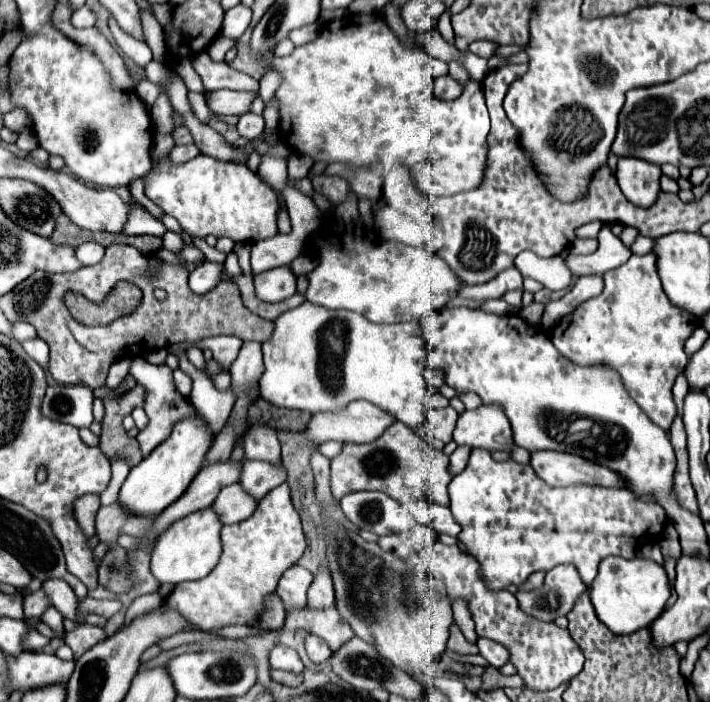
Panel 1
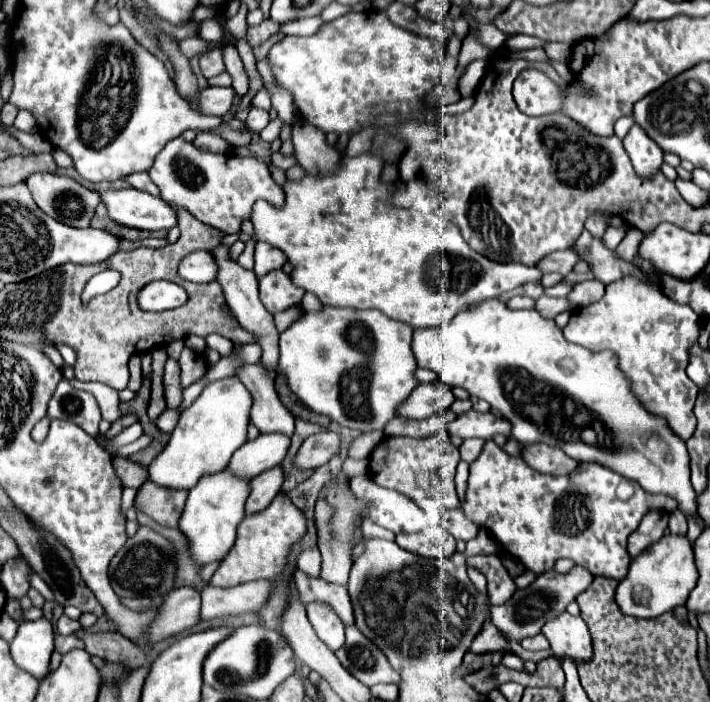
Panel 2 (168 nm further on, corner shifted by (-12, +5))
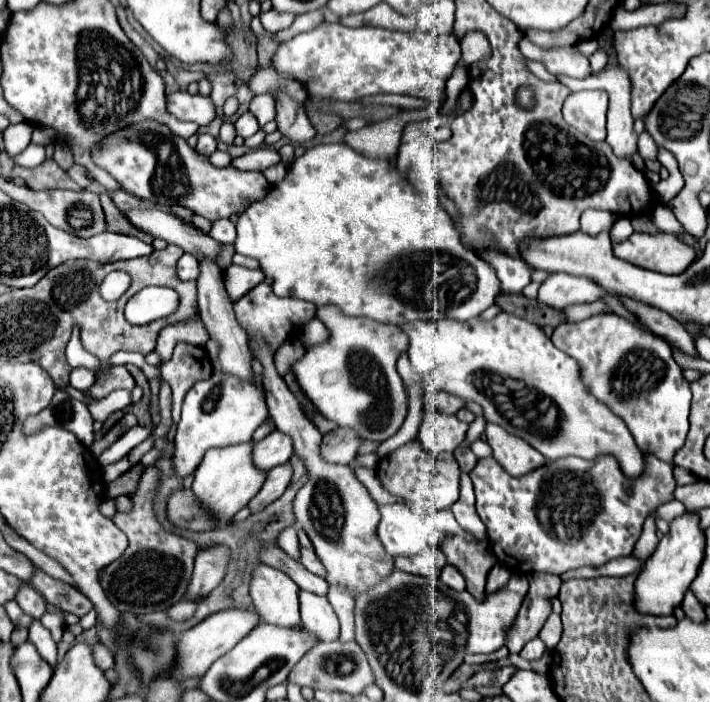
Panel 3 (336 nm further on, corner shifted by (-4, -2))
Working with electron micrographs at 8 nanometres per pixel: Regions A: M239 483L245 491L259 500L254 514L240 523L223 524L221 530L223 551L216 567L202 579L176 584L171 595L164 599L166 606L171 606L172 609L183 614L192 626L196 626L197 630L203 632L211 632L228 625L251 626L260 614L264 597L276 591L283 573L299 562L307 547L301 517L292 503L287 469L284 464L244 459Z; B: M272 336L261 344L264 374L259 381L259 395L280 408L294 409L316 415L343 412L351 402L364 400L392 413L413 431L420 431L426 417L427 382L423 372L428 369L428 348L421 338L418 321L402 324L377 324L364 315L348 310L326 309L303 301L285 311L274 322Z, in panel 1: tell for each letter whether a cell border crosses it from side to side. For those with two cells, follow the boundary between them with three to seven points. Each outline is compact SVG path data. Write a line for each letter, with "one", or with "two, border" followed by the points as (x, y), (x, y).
A: two, border (286, 482), (275, 486), (259, 500)
B: one

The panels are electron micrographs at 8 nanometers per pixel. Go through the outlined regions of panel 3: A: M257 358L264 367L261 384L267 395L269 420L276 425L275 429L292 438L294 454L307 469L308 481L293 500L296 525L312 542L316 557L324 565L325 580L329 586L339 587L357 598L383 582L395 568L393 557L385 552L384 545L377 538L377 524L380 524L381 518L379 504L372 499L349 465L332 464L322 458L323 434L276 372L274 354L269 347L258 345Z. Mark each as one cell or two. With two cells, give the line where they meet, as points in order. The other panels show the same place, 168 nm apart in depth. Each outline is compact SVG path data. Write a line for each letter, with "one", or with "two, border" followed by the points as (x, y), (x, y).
A: one

